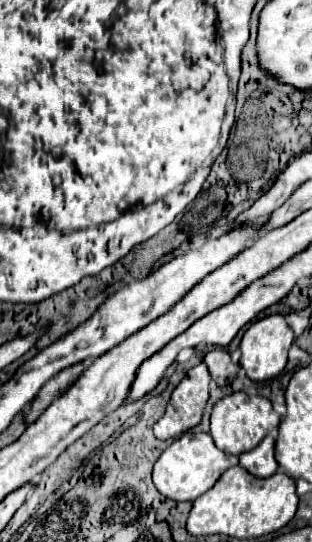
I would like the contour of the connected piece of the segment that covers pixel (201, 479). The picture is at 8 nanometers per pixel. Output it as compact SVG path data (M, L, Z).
M186 432L180 438L176 438L156 460L154 464L154 486L158 488L160 494L172 498L172 500L190 500L194 502L198 496L208 492L220 474L232 466L238 464L238 456L224 454L222 450L216 448L214 440L206 432Z

